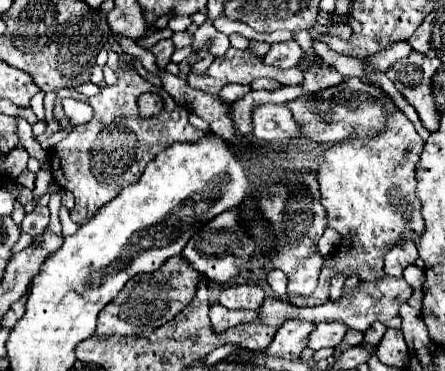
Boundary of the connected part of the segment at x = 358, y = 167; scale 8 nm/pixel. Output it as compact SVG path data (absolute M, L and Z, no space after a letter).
M390 107L390 127L384 131L384 135L378 135L374 139L346 139L342 143L336 143L332 149L324 153L324 159L318 167L318 183L320 183L320 195L322 195L322 205L326 209L326 219L328 227L336 229L342 236L339 250L324 256L324 267L320 271L320 281L316 291L310 297L301 297L296 294L287 294L290 303L298 305L322 305L324 299L330 297L330 283L332 279L342 273L344 277L358 275L360 281L368 283L378 283L386 277L384 273L384 255L398 243L402 241L416 241L422 237L426 223L422 217L422 203L416 197L416 163L422 155L424 141L422 137L414 131L414 125L406 119L402 111L396 107Z

